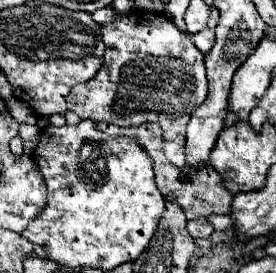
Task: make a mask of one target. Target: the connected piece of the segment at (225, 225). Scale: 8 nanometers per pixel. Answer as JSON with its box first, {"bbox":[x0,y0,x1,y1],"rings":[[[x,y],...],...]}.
{"bbox":[207,215,233,231],"rings":[[[211,215],[211,217],[207,217],[207,221],[215,231],[225,231],[225,229],[229,229],[233,225],[229,215]]]}

